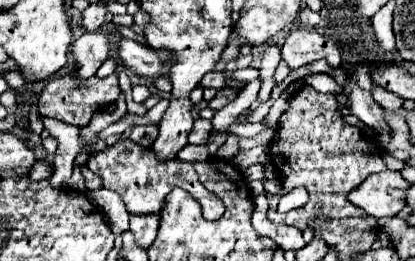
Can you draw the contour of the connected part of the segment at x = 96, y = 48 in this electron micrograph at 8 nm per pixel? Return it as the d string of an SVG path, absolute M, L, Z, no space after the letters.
M106 29L86 31L82 37L78 37L72 47L72 59L74 65L78 67L80 77L84 79L92 77L98 71L98 67L106 61L108 53L110 53L110 33Z

